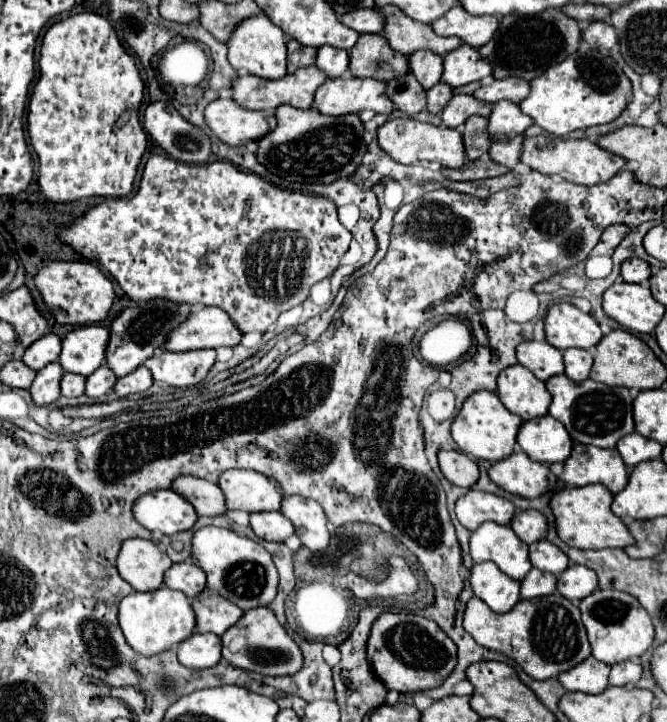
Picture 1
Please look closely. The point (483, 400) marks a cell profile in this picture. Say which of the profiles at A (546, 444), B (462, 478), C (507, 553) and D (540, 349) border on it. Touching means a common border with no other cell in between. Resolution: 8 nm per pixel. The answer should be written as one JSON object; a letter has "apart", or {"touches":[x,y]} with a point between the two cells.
{"A":{"touches":[517,434]},"B":{"touches":[469,455]},"C":"apart","D":"apart"}

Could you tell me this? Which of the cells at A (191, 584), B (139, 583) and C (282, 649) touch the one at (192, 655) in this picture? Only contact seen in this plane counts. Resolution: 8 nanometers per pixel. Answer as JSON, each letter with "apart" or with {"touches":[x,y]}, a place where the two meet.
{"A":"apart","B":"apart","C":{"touches":[221,646]}}

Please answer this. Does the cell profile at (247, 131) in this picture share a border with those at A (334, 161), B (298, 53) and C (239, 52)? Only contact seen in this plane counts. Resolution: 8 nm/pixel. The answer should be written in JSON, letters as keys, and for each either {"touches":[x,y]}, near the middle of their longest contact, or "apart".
{"A":{"touches":[264,135]},"B":"apart","C":"apart"}

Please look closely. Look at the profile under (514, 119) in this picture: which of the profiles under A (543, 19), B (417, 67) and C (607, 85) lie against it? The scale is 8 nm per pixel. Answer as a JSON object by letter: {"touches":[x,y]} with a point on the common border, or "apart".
{"A":"apart","B":"apart","C":{"touches":[524,113]}}

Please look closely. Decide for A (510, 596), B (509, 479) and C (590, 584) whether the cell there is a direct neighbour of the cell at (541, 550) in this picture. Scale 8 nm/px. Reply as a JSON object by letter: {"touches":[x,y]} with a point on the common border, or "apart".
{"A":"apart","B":"apart","C":{"touches":[564,570]}}

